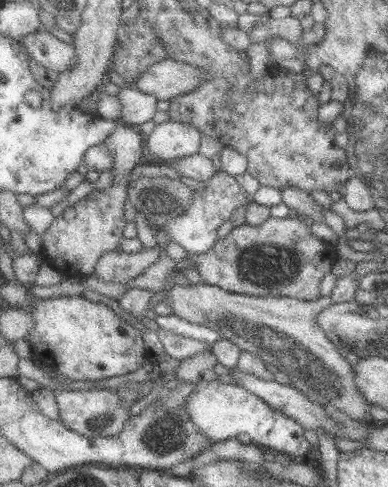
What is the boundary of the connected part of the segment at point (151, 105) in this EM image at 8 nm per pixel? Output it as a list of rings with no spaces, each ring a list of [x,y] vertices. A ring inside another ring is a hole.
[[[131,82],[119,89],[117,97],[123,106],[121,122],[138,126],[152,120],[158,112],[158,97],[138,90]]]

